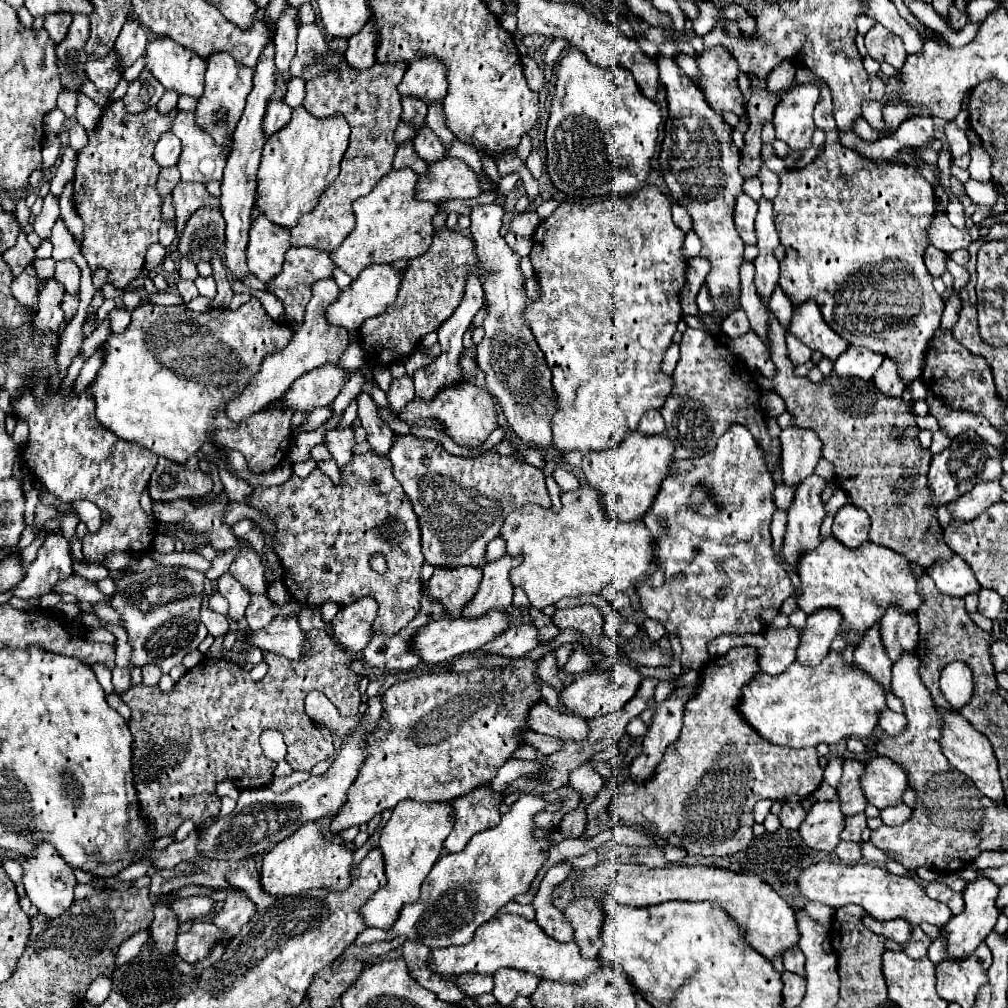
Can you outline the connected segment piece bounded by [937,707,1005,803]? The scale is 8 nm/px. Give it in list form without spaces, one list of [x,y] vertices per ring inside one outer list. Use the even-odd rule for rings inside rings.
[[[937,707],[937,711],[943,717],[941,747],[943,747],[943,753],[949,759],[949,763],[955,769],[959,769],[963,775],[967,775],[983,795],[987,795],[995,803],[1001,803],[1005,799],[1005,795],[1003,795],[1003,787],[1001,787],[1001,779],[999,779],[999,771],[997,771],[997,757],[993,753],[989,739],[983,733],[979,733],[977,729],[973,729],[973,725],[967,723],[965,717],[961,717],[959,713],[951,713],[941,707]]]

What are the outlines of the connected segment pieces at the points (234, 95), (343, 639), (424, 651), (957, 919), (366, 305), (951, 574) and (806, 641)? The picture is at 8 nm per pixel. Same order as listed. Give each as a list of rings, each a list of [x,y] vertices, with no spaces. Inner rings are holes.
[[[215,53],[211,59],[207,59],[207,73],[205,73],[205,93],[199,99],[199,105],[195,109],[195,121],[197,125],[207,131],[213,141],[231,151],[233,149],[233,131],[239,123],[239,113],[243,113],[245,107],[245,97],[251,91],[251,79],[253,79],[253,69],[247,69],[239,65],[231,55],[221,55]]]
[[[363,597],[339,609],[331,621],[335,639],[349,651],[363,651],[373,637],[373,621],[377,617],[377,601]]]
[[[491,609],[489,613],[485,613],[481,617],[473,617],[473,619],[459,617],[459,619],[433,621],[431,625],[425,625],[423,629],[419,629],[419,633],[415,633],[413,647],[419,651],[423,663],[429,663],[429,665],[447,663],[457,655],[481,649],[483,645],[487,645],[489,641],[499,637],[509,627],[509,623],[511,623],[511,615],[501,609]]]
[[[979,873],[979,877],[975,881],[969,881],[969,885],[963,891],[963,901],[965,901],[965,909],[963,913],[955,915],[949,923],[947,923],[947,933],[949,933],[949,945],[947,945],[947,957],[967,957],[971,955],[971,951],[977,949],[977,945],[993,931],[997,917],[999,917],[999,909],[995,905],[997,895],[999,895],[999,885],[995,885],[989,877],[985,877],[983,873]]]
[[[389,263],[369,265],[345,291],[341,291],[339,299],[327,307],[327,321],[331,325],[339,325],[349,331],[359,329],[365,319],[383,313],[395,301],[399,287],[403,283],[403,275],[405,275],[405,269],[397,269]]]
[[[959,555],[947,561],[937,561],[931,569],[927,569],[927,573],[935,581],[937,589],[949,597],[965,597],[969,593],[979,593],[981,589],[971,567]]]
[[[819,609],[807,617],[807,625],[801,635],[797,661],[803,665],[819,665],[823,657],[829,653],[831,641],[835,639],[843,615],[837,609]]]

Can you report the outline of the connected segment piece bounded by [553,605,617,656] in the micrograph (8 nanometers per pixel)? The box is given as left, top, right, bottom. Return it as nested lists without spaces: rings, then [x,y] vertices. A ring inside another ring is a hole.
[[[579,605],[579,607],[573,607],[573,609],[559,609],[559,611],[555,611],[553,621],[555,621],[555,625],[557,625],[559,629],[573,627],[573,629],[581,631],[585,637],[589,637],[589,643],[585,643],[585,641],[581,641],[581,643],[583,643],[590,652],[596,649],[604,656],[611,656],[617,651],[617,644],[614,639],[613,644],[605,644],[605,629],[603,629],[603,627],[605,627],[605,615],[603,615],[603,611],[601,611],[599,607],[595,607],[595,605]]]

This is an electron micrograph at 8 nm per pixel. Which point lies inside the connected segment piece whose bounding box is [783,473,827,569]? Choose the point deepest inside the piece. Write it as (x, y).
(806, 512)

